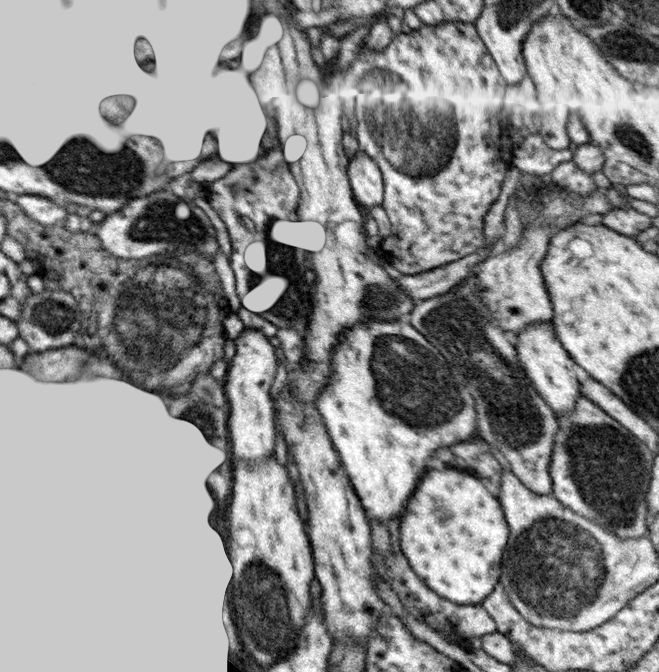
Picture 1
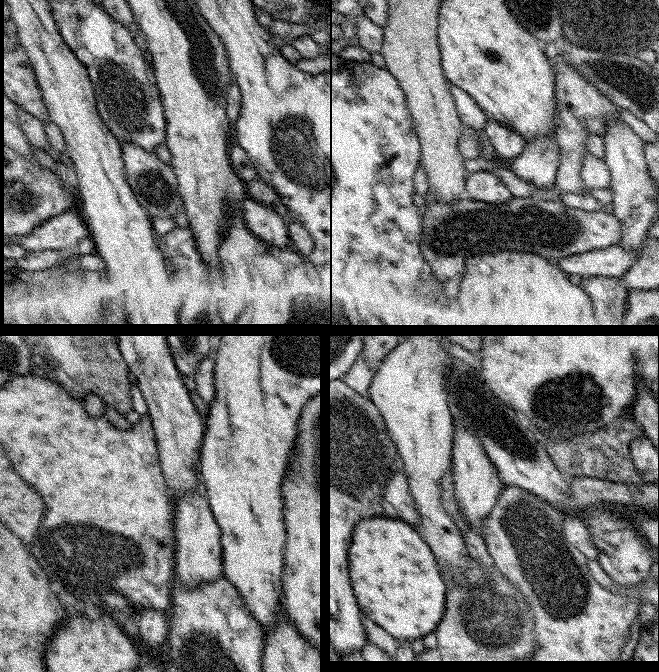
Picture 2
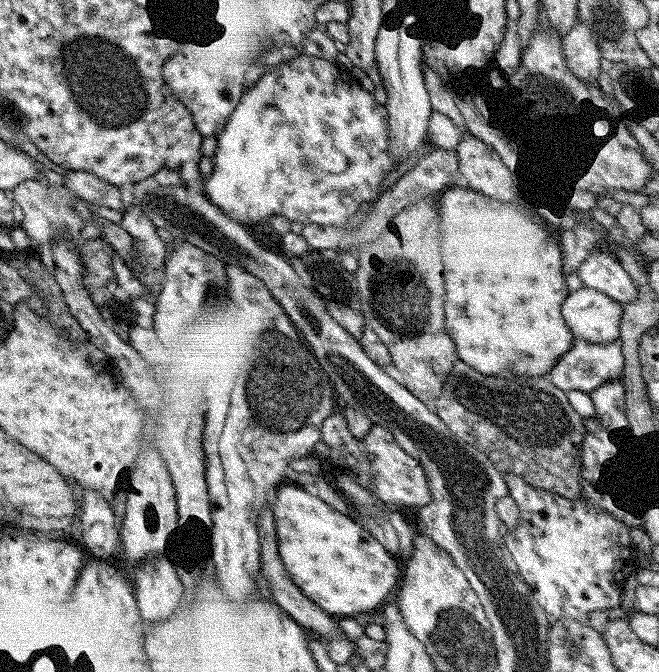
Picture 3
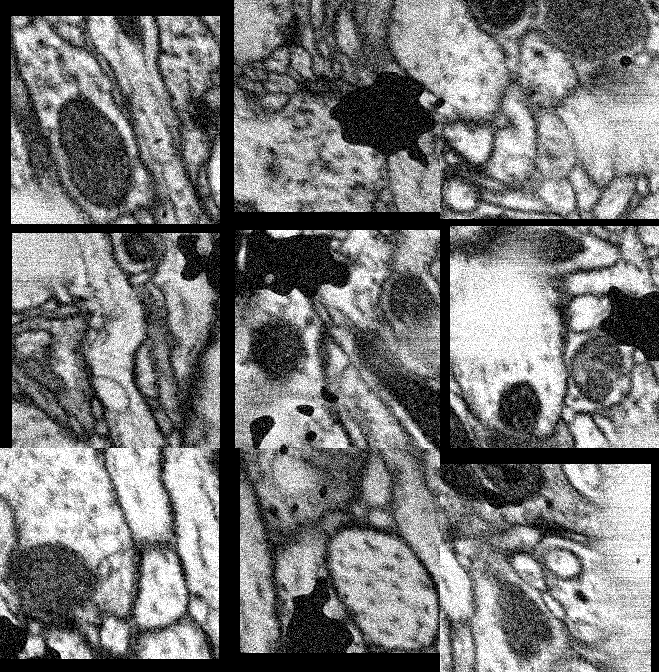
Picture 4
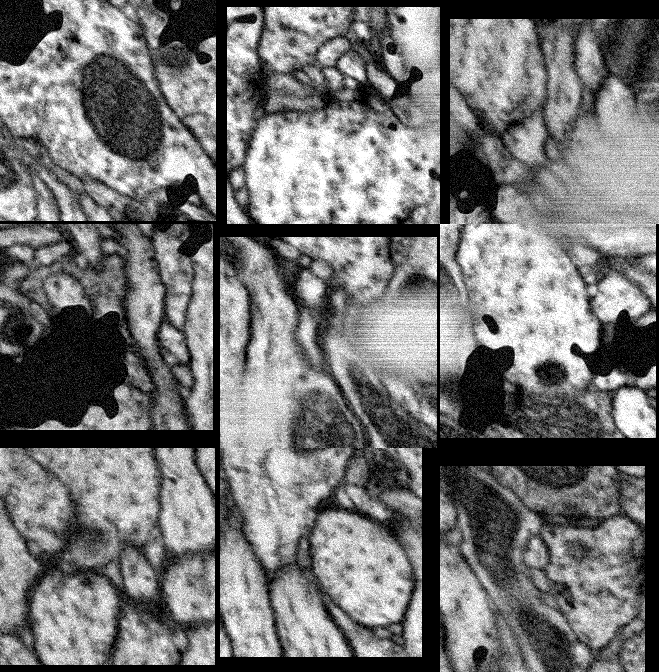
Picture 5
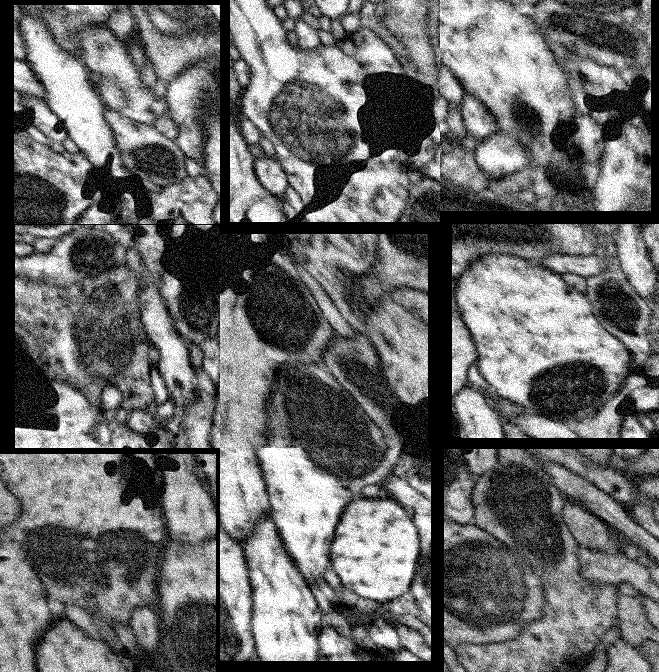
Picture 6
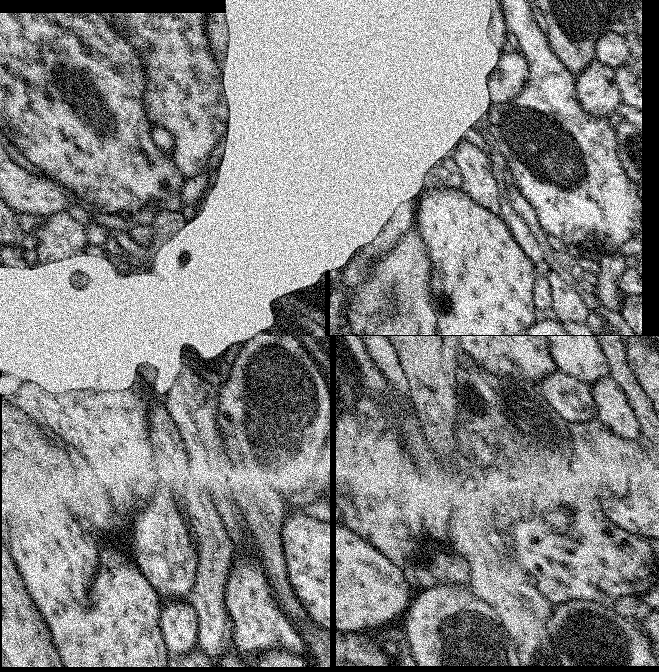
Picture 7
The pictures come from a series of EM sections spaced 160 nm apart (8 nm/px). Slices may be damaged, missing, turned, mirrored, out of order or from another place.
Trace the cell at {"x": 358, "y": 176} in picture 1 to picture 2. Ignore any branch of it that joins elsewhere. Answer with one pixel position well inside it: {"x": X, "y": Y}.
{"x": 263, "y": 222}

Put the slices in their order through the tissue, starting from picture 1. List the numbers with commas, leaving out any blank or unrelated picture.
1, 6, 2, 4, 5, 3, 7

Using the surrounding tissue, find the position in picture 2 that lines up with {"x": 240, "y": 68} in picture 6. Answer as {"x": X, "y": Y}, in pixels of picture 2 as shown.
{"x": 238, "y": 88}

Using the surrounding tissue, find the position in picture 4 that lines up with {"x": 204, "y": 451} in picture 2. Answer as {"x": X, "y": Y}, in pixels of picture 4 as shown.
{"x": 159, "y": 455}

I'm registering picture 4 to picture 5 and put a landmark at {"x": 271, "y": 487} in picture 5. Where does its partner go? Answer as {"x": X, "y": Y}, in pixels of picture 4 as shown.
{"x": 273, "y": 499}

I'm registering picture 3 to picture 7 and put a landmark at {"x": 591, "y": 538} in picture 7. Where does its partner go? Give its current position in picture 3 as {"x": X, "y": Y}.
{"x": 565, "y": 533}

